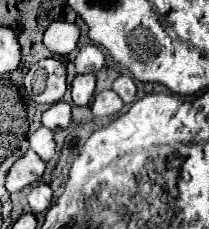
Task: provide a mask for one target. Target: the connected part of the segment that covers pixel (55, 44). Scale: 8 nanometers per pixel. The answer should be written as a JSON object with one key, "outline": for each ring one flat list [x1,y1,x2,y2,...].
{"outline":[[52,22,44,34,44,44,50,52,58,56,66,56,76,48,80,30,70,22]]}

